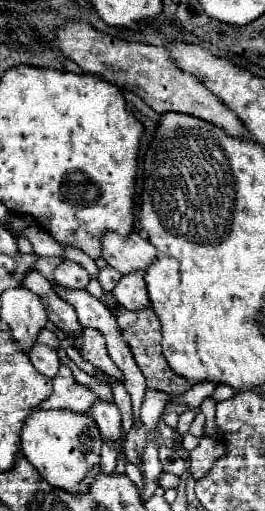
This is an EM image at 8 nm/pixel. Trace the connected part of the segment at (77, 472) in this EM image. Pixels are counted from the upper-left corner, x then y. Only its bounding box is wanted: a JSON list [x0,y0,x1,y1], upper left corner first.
[22,409,102,493]

